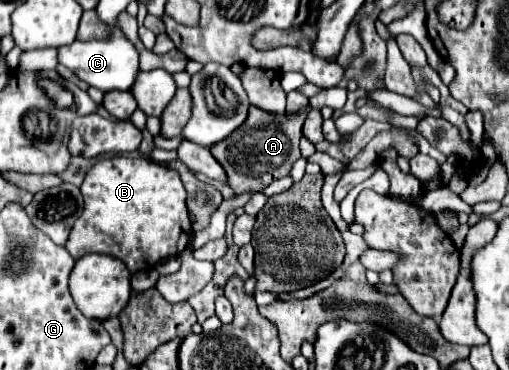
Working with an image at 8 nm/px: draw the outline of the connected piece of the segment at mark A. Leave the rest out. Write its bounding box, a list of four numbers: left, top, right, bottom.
[209,105,311,195]

